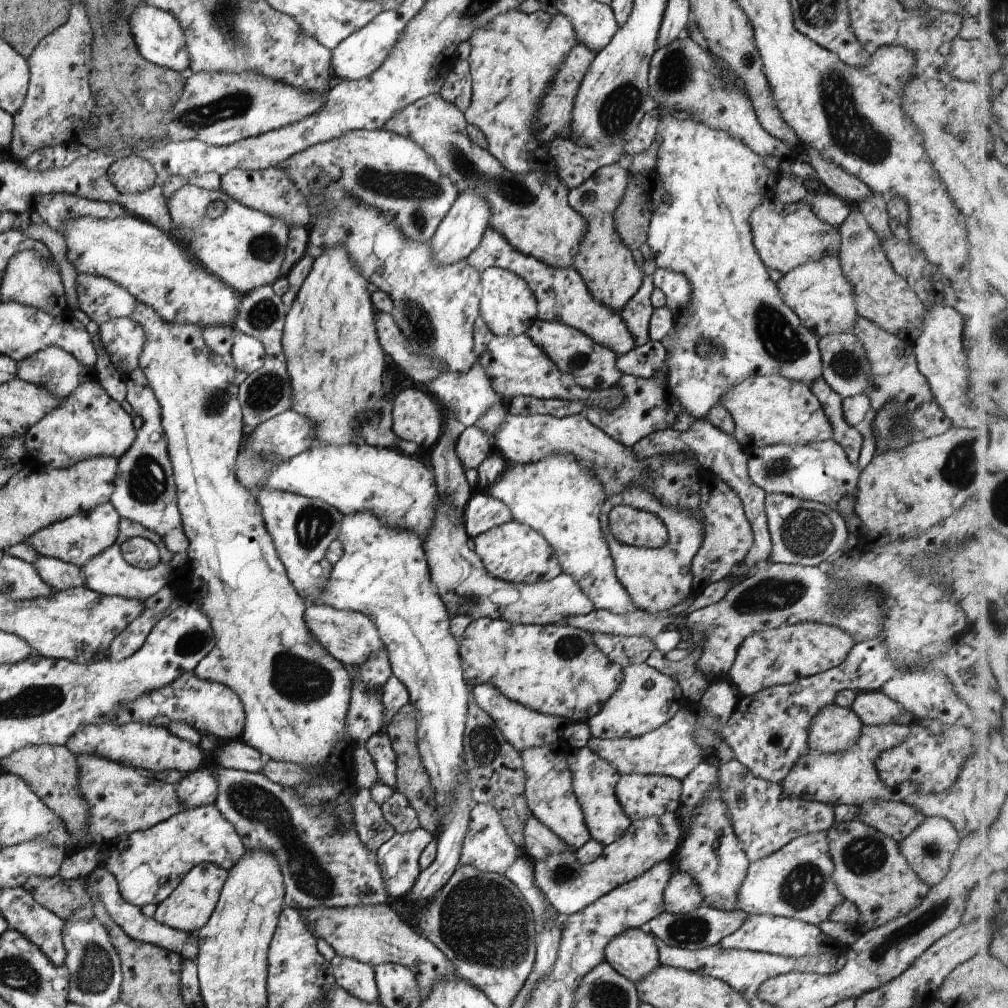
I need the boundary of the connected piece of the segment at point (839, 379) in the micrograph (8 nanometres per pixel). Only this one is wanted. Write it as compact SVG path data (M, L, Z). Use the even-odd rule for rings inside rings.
M851 332L833 334L820 337L817 345L823 366L822 378L828 383L828 386L843 398L861 395L863 390L869 386L871 368L860 339Z

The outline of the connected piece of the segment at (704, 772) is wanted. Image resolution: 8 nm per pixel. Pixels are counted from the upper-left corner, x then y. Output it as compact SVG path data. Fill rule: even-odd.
M698 763L698 766L690 774L681 780L681 802L686 808L694 808L700 804L704 795L717 781L719 768L712 763Z

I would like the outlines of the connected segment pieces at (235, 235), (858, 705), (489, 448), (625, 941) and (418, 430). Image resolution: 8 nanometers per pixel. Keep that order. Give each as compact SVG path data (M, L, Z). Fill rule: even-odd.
M185 184L166 197L173 223L181 230L185 247L208 272L245 294L254 287L274 284L280 277L280 267L285 257L289 229L284 222L271 218L236 202L224 191L209 191L196 185ZM222 201L224 212L214 219L206 219L209 203Z
M882 690L857 693L851 708L864 725L898 723L897 720L905 713L901 706Z
M472 426L465 428L458 437L455 455L458 456L464 470L477 469L492 454L494 449L495 446L494 443L490 442L490 437Z
M645 927L626 929L604 947L605 960L634 984L647 977L659 962L655 936Z
M414 386L393 399L392 428L400 440L416 442L419 448L431 448L442 432L444 410L434 396Z

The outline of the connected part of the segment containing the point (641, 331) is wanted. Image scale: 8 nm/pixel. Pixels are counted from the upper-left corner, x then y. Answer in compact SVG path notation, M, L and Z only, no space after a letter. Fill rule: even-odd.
M643 277L638 292L627 302L621 312L622 320L635 340L636 347L646 344L649 339L649 322L654 310L651 294L654 289L651 277Z

